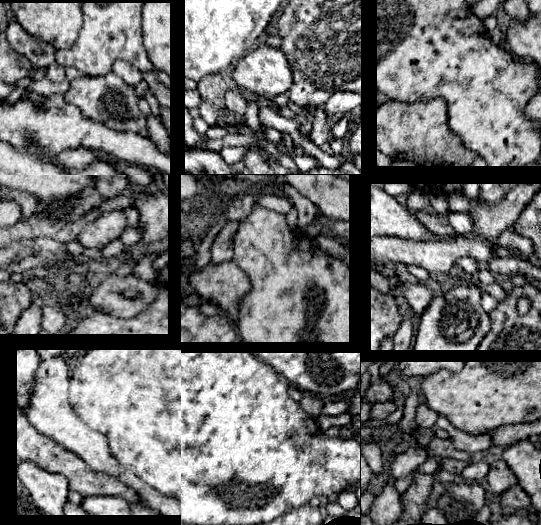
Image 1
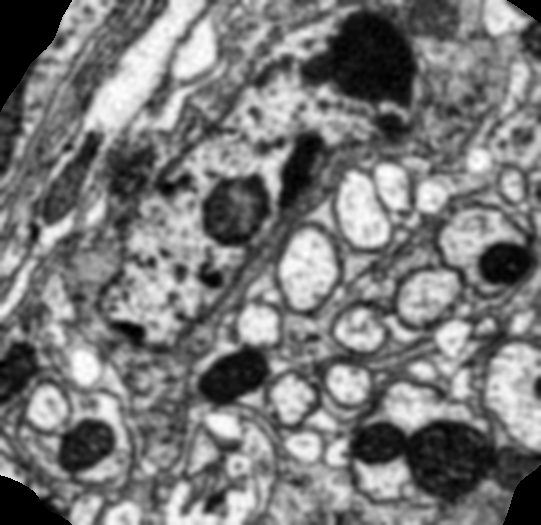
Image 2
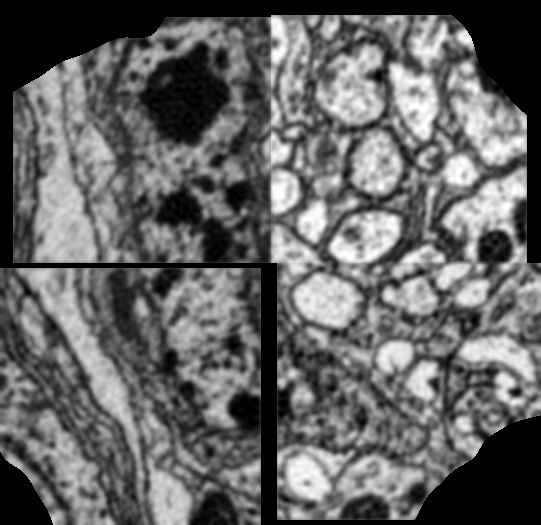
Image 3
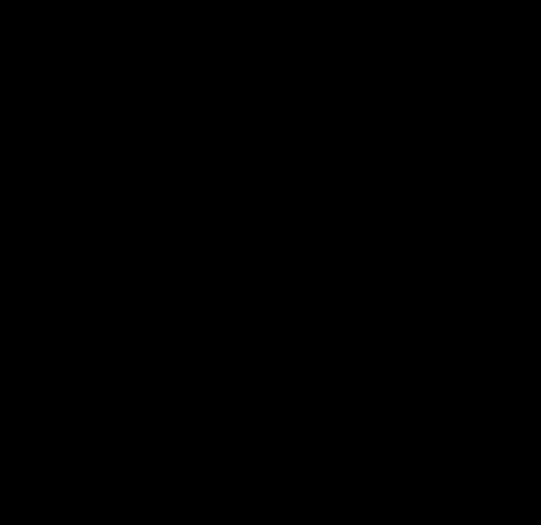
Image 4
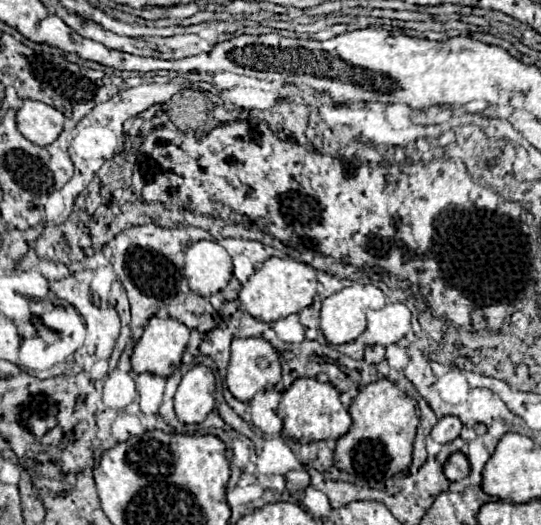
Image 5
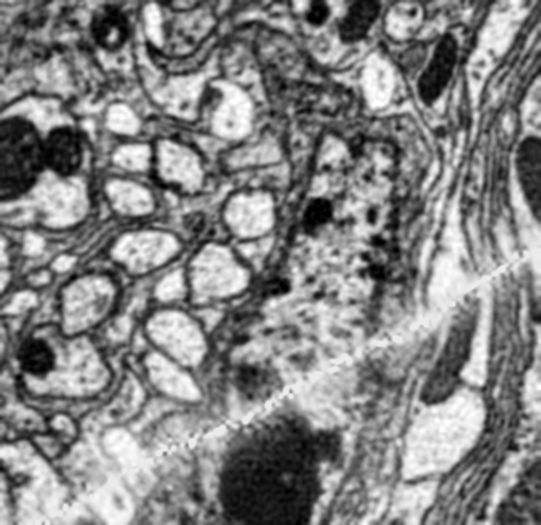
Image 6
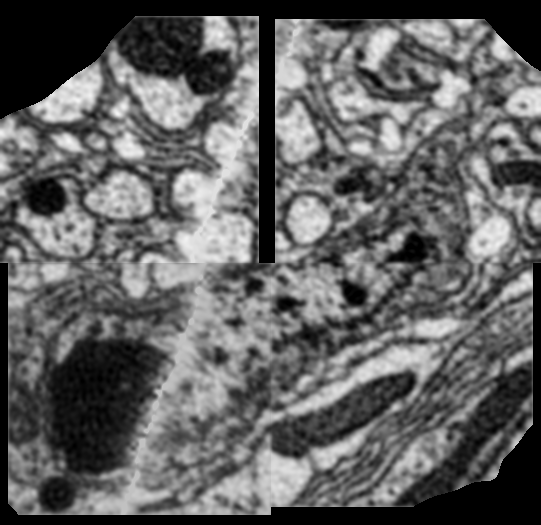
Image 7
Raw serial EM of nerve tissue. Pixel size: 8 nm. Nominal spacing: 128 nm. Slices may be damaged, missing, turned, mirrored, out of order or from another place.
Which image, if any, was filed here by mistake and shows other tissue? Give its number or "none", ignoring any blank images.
1

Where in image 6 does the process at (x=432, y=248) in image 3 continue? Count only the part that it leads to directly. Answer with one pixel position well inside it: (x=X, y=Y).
(x=132, y=200)

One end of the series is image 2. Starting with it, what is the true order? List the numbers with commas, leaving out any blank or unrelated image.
2, 5, 7, 6, 3

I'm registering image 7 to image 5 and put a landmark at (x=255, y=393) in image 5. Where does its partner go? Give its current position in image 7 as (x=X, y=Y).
(x=181, y=185)

